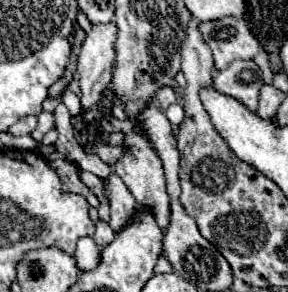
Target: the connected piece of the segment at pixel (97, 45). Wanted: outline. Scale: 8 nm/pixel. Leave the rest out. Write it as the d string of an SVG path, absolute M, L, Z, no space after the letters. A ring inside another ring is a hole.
M98 23L86 35L80 57L78 75L82 89L82 109L90 109L98 103L100 93L112 81L112 63L116 59L116 23Z

